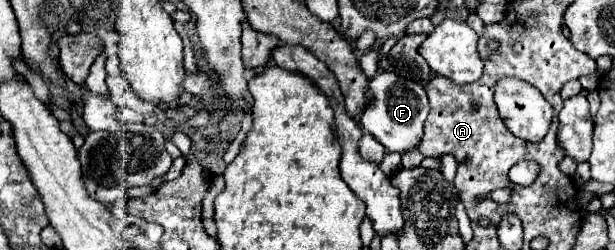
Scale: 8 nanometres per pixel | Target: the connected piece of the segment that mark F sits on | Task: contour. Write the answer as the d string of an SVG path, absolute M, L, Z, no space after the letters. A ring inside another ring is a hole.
M378 72L370 82L370 90L374 94L374 102L360 116L362 128L368 130L386 148L386 152L404 154L414 150L420 144L424 120L428 116L428 98L424 88L414 80L406 80L390 72Z

